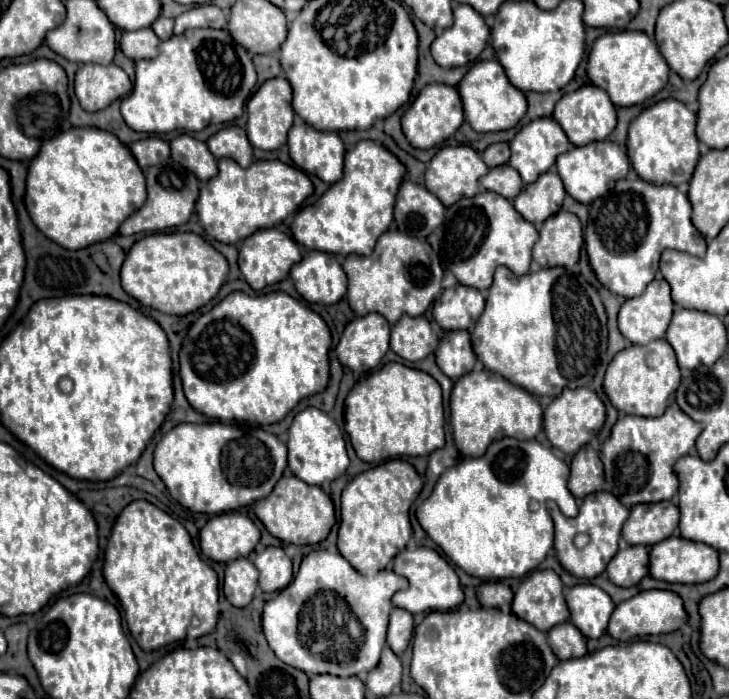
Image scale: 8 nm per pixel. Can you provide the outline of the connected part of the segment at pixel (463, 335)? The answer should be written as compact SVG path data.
M466 330L446 332L436 350L438 368L452 380L468 374L474 368L476 356L470 346L470 334Z

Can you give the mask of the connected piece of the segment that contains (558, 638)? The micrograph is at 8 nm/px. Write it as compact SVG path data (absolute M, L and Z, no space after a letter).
M572 622L558 624L548 632L548 644L558 660L586 656L586 638Z

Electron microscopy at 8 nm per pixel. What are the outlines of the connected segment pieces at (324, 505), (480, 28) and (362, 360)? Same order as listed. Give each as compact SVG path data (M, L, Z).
M286 474L276 482L276 488L264 498L254 504L254 514L266 526L266 530L288 544L316 544L322 542L330 528L336 524L334 504L330 496L320 486L304 484L300 478Z
M460 4L454 10L454 24L432 42L432 58L442 68L464 66L480 56L488 38L490 28L484 18L472 6Z
M366 314L366 316L360 316L360 318L354 318L352 322L346 324L344 332L342 332L342 338L336 346L336 356L340 360L342 366L348 366L352 372L370 372L374 370L382 356L388 352L388 336L390 336L390 324L386 322L384 316L380 314Z

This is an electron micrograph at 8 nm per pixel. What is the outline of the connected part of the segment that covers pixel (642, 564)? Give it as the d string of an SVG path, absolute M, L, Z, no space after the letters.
M626 546L610 560L608 578L612 584L630 588L648 574L648 550L644 546Z

